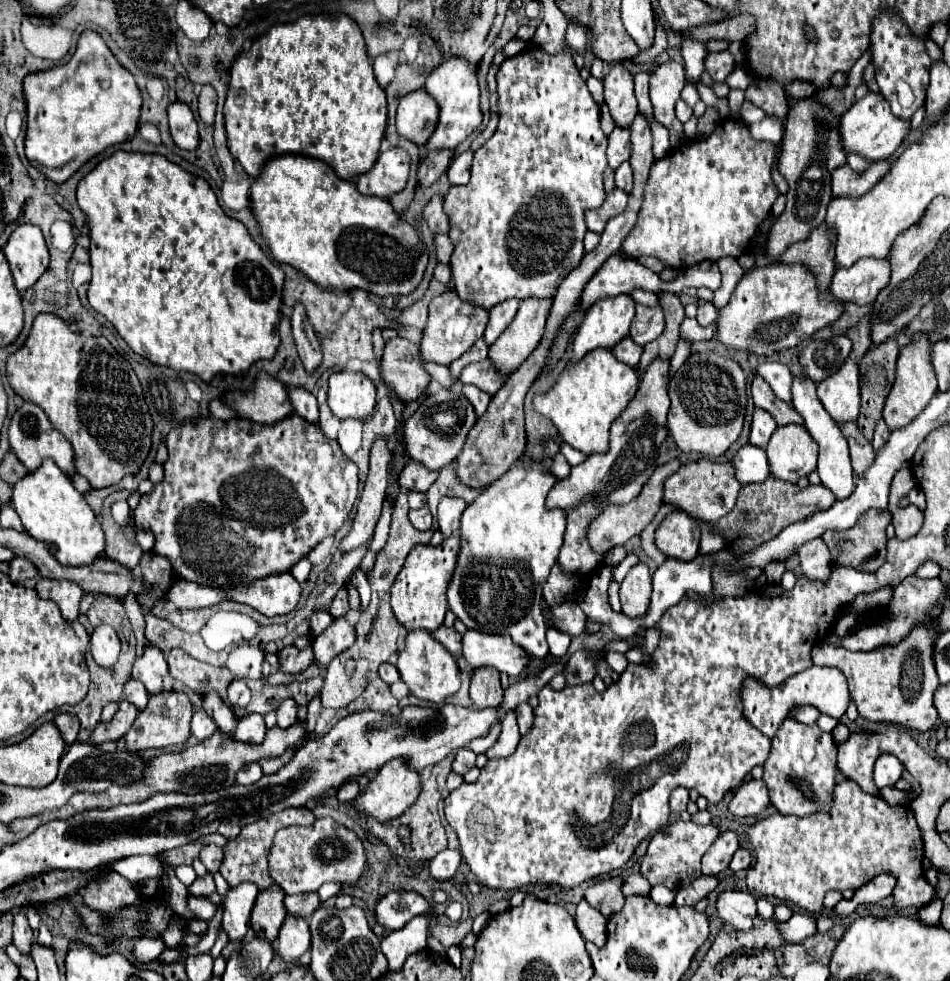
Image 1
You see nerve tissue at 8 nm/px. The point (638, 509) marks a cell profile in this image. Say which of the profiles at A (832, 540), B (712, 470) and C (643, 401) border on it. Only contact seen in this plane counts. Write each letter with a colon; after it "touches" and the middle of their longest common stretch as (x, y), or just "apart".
A: apart
B: touches (665, 479)
C: touches (637, 491)

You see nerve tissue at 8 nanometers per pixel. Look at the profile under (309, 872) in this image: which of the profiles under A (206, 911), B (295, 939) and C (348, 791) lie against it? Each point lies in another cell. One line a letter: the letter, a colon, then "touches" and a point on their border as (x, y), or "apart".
A: apart
B: apart
C: apart

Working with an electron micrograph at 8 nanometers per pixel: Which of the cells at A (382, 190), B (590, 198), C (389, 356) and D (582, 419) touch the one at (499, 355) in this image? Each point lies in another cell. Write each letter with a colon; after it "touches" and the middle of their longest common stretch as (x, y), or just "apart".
A: apart
B: touches (535, 297)
C: apart
D: apart

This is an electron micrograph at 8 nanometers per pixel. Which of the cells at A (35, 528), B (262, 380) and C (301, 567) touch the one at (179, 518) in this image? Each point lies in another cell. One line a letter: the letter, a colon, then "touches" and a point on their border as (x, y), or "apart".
A: apart
B: touches (264, 423)
C: touches (296, 563)

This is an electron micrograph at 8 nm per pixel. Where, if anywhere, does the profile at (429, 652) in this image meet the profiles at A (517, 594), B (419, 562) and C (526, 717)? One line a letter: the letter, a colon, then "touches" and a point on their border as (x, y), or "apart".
A: apart
B: touches (421, 628)
C: apart

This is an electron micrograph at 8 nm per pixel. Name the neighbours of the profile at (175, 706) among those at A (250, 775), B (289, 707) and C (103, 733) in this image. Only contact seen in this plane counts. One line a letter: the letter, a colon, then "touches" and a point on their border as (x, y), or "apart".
A: apart
B: apart
C: touches (131, 725)

